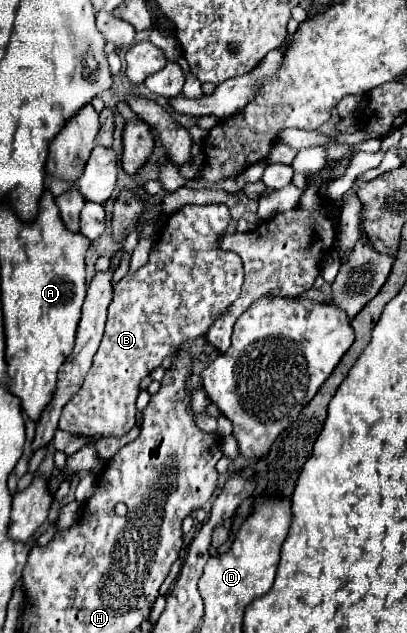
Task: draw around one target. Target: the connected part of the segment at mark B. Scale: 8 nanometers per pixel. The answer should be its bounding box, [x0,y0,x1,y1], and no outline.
[62,204,244,438]

